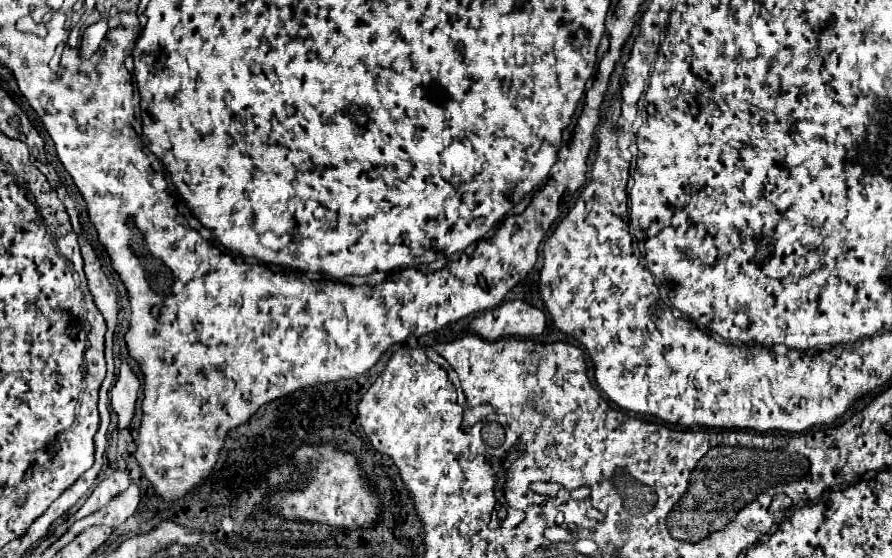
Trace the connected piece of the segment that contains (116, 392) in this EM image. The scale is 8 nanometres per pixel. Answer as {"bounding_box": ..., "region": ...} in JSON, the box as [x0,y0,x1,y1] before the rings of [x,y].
{"bounding_box":[111,360,139,430],"region":[[[123,360],[121,368],[119,368],[117,382],[111,390],[111,408],[117,414],[117,430],[123,430],[131,424],[133,414],[135,414],[137,390],[139,390],[139,380],[131,372],[129,364]]]}

